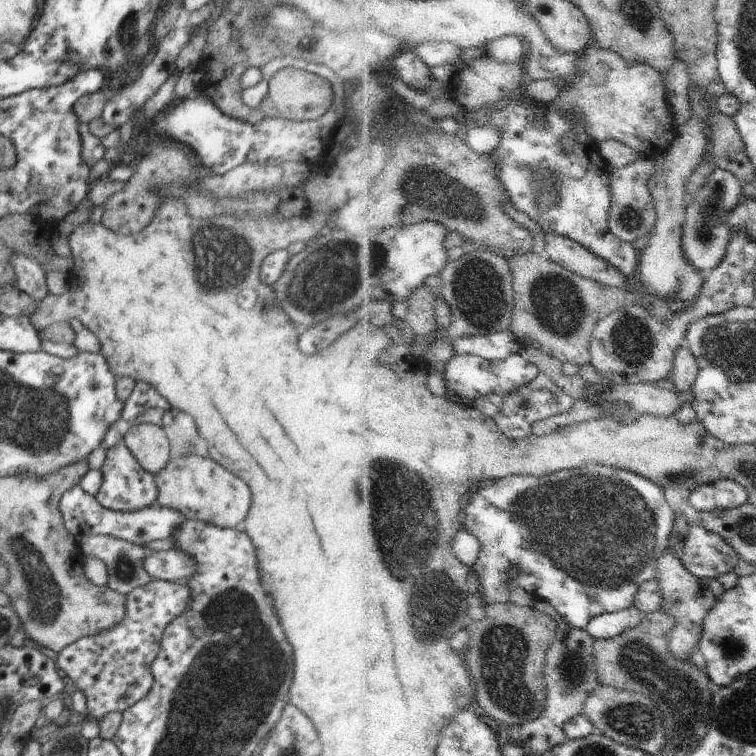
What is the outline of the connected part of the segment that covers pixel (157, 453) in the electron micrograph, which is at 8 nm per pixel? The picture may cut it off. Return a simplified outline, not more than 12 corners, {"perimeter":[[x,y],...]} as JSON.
{"perimeter":[[152,423],[123,438],[138,464],[153,475],[170,460],[170,444]]}

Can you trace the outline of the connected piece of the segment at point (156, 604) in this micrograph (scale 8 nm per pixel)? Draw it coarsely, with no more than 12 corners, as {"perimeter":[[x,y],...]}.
{"perimeter":[[154,579],[127,616],[54,655],[87,718],[148,694],[188,584]]}

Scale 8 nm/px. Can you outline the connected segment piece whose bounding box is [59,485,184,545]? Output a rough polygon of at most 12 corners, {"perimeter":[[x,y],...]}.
{"perimeter":[[79,485],[59,509],[67,529],[136,544],[173,538],[183,514],[157,500],[124,512]]}

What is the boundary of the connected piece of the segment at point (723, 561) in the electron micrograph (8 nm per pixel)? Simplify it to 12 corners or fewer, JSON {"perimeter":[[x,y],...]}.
{"perimeter":[[693,525],[684,562],[700,578],[717,579],[742,557],[722,535]]}

